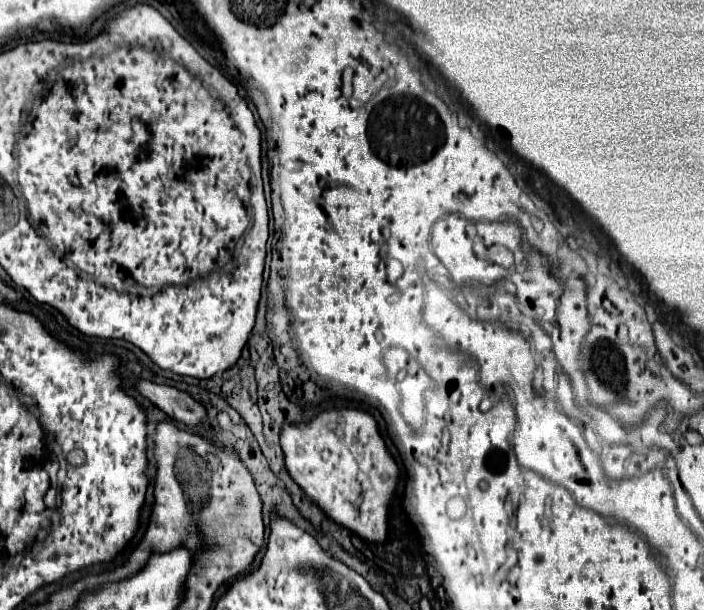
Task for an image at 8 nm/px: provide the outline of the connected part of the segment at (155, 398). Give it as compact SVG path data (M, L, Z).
M137 379L133 389L147 397L153 405L163 409L169 417L183 421L185 425L197 425L205 417L205 409L199 401L195 401L191 395L177 391L169 385L157 385L145 379Z

